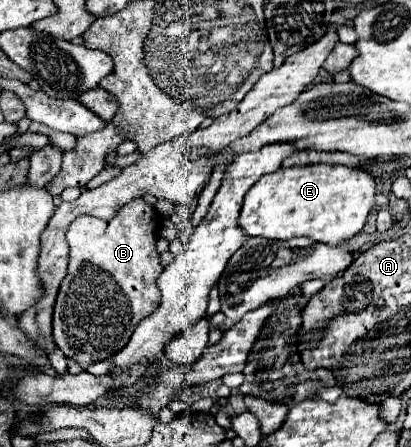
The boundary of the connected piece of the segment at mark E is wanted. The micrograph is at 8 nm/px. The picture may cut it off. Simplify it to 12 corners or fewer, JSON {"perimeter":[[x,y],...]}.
{"perimeter":[[346,165],[280,167],[246,193],[250,237],[350,241],[376,179]]}

